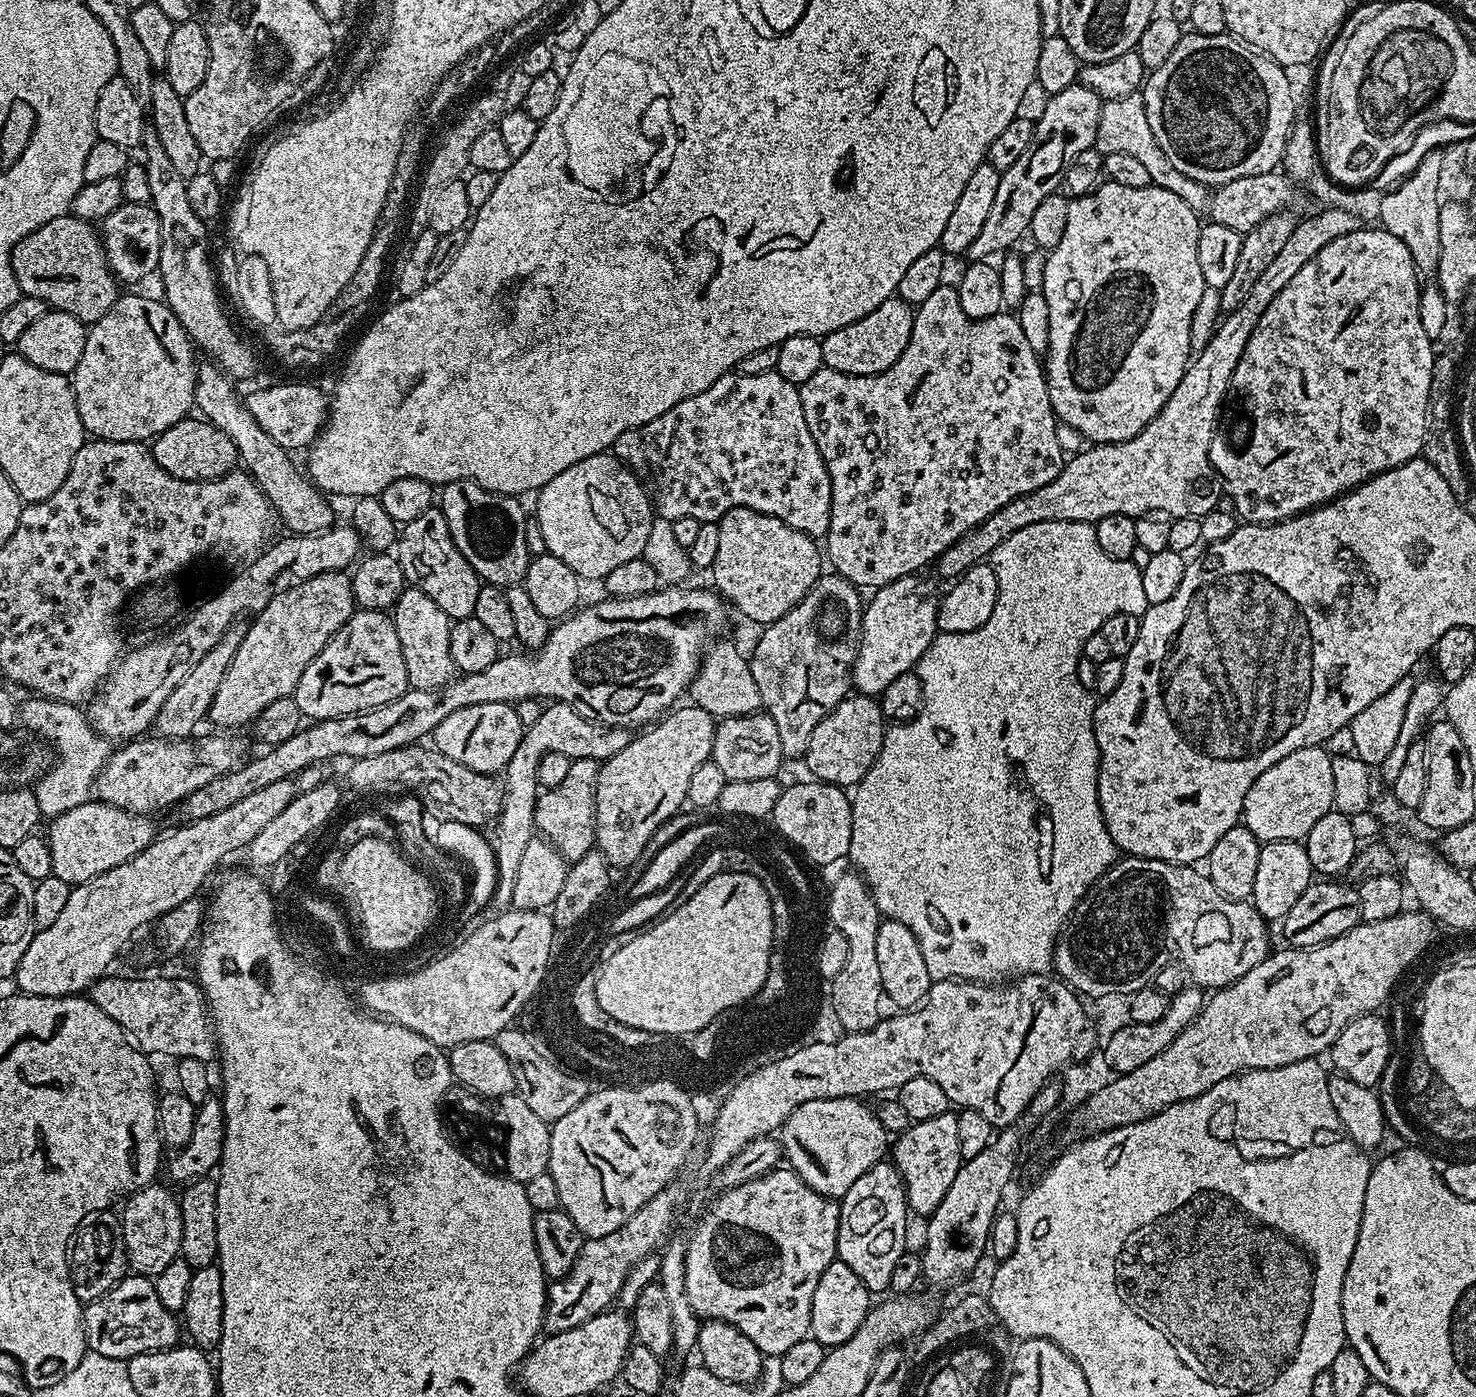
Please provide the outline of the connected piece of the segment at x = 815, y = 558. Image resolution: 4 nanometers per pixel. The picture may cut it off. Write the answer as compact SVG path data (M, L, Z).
M749 508L730 510L718 521L718 554L714 558L710 575L715 591L729 605L732 604L748 620L753 620L759 626L772 624L782 614L786 614L805 596L822 575L822 552L816 549L817 541L813 537L802 534L786 522Z

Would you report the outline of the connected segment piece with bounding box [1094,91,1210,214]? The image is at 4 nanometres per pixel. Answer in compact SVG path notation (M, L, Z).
M1143 91L1126 94L1126 98L1114 98L1101 103L1100 135L1097 136L1094 147L1104 156L1130 154L1143 165L1143 168L1147 169L1155 187L1170 190L1170 194L1178 194L1178 198L1182 198L1182 202L1186 202L1186 206L1190 206L1198 214L1207 209L1210 195L1209 185L1198 182L1194 178L1186 178L1186 174L1182 174L1182 170L1177 170L1170 163L1170 158L1162 154L1162 146L1154 142L1154 133L1150 130L1149 120L1146 119L1146 102Z

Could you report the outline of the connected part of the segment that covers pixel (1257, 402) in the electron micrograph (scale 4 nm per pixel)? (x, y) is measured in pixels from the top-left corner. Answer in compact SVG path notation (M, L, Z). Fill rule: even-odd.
M1361 226L1356 232L1334 238L1334 242L1330 242L1330 246L1322 246L1322 250L1318 250L1318 254L1314 254L1314 258L1310 262L1306 262L1306 266L1302 266L1302 270L1298 270L1298 274L1294 274L1294 278L1290 278L1286 290L1282 290L1282 294L1278 294L1278 298L1274 298L1274 302L1270 302L1266 314L1262 314L1262 322L1258 322L1258 326L1254 326L1254 334L1250 334L1250 342L1246 342L1246 350L1242 350L1242 358L1238 358L1238 366L1232 375L1232 386L1226 397L1226 407L1222 412L1222 427L1217 431L1210 446L1212 465L1216 467L1216 474L1220 477L1223 491L1226 493L1227 499L1228 496L1232 499L1233 505L1231 504L1231 507L1241 521L1265 526L1278 524L1292 516L1299 516L1301 512L1319 508L1320 505L1328 503L1329 500L1335 500L1337 496L1352 491L1359 484L1365 484L1372 476L1402 466L1407 460L1417 459L1423 453L1424 437L1428 435L1428 399L1430 398L1430 382L1432 381L1436 352L1434 347L1432 348L1433 337L1428 336L1426 330L1422 330L1422 318L1418 318L1418 302L1420 301L1422 287L1422 280L1419 280L1419 278L1421 279L1414 258L1410 254L1410 250L1406 250L1406 242L1402 242L1402 238L1390 234L1385 228L1379 226Z

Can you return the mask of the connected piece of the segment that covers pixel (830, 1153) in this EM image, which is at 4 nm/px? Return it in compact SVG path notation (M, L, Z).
M855 1096L846 1098L826 1098L825 1100L815 1100L814 1102L802 1102L786 1118L786 1122L778 1129L778 1139L782 1149L783 1159L787 1167L796 1172L818 1194L829 1198L842 1198L870 1166L881 1163L885 1159L890 1148L890 1133L882 1126L882 1122L877 1118L875 1111L864 1105L863 1099Z

